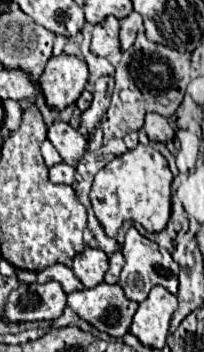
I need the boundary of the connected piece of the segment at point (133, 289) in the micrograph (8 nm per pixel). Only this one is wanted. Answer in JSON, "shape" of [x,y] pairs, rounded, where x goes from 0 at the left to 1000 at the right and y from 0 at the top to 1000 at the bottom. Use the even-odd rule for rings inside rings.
{"shape":[[[637,645],[618,662],[598,724],[618,736],[618,753],[588,776],[588,815],[608,821],[608,838],[637,855],[676,855],[676,861],[706,855],[755,810],[784,810],[853,838],[873,832],[873,747],[833,730],[814,707],[784,707],[755,685],[696,673],[657,645]]]}

